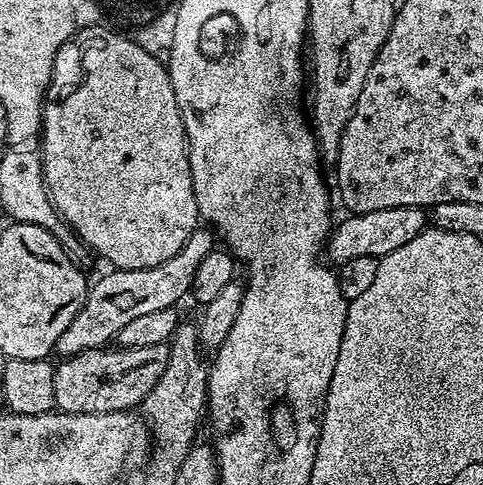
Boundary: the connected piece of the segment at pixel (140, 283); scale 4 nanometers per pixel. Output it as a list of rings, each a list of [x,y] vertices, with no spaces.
[[[198,227],[190,235],[190,239],[186,239],[182,251],[166,259],[166,263],[145,269],[112,269],[105,277],[93,280],[86,295],[86,303],[82,303],[82,311],[78,311],[78,315],[74,315],[70,322],[70,327],[62,331],[62,339],[58,339],[55,352],[65,358],[82,351],[103,349],[115,342],[118,331],[122,331],[122,327],[126,327],[126,323],[131,323],[133,319],[162,311],[162,307],[179,306],[180,297],[189,296],[199,263],[214,250],[212,241],[214,242],[213,230]]]

